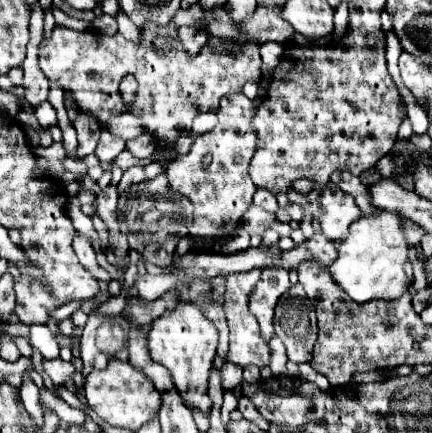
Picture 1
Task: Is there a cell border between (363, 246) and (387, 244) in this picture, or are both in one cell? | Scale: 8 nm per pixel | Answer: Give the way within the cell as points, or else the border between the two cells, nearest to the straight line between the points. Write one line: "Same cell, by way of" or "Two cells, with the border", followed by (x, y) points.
Same cell, by way of (375, 243)

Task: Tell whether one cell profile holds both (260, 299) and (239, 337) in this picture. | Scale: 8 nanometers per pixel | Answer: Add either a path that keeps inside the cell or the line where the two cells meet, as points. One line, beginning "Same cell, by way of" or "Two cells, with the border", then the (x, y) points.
Two cells, with the border (262, 269), (260, 279), (258, 279), (250, 295), (249, 308), (258, 320), (262, 339), (270, 343)

